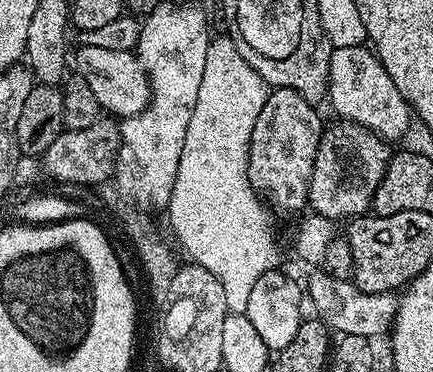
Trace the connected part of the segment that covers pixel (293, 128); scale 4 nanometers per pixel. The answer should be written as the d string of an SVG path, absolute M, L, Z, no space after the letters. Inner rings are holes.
M273 88L250 135L248 182L273 210L276 208L280 213L296 213L308 205L310 175L325 130L315 109L313 102L293 88Z

